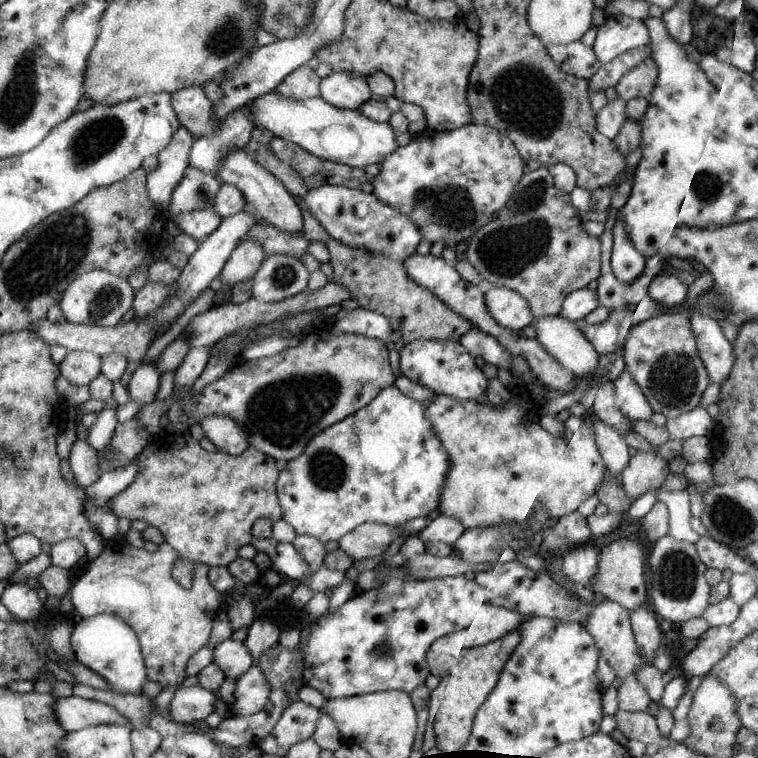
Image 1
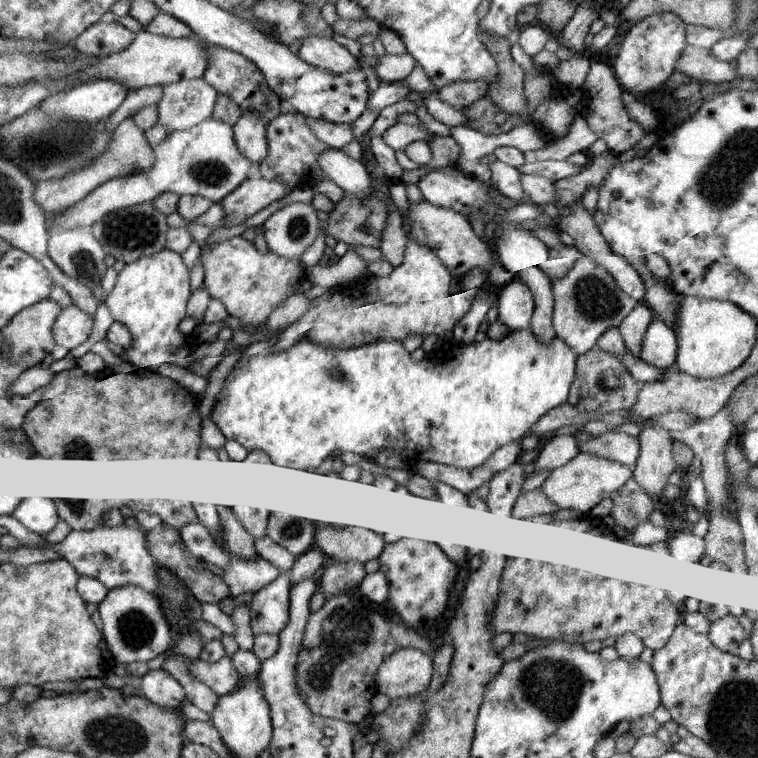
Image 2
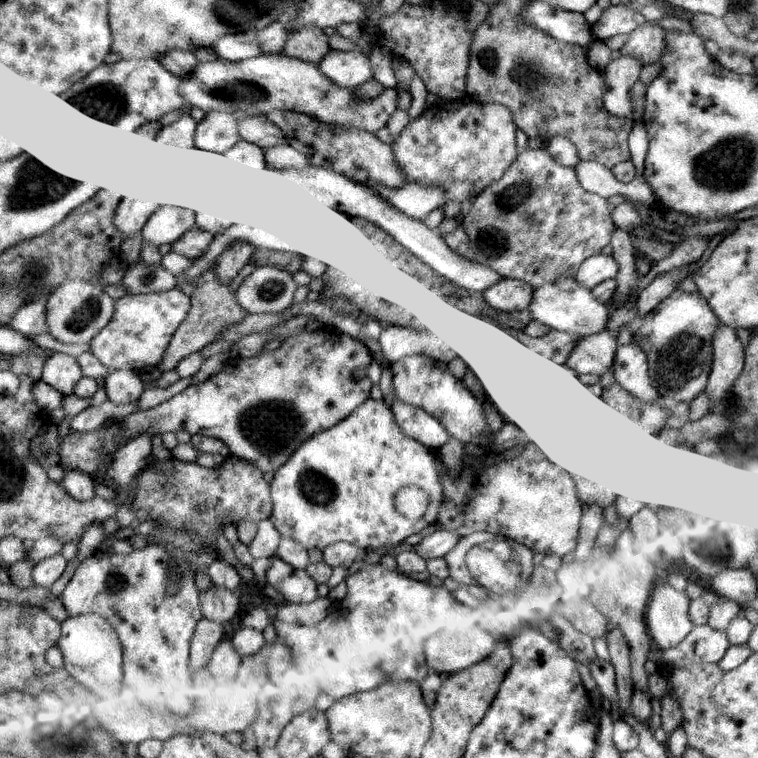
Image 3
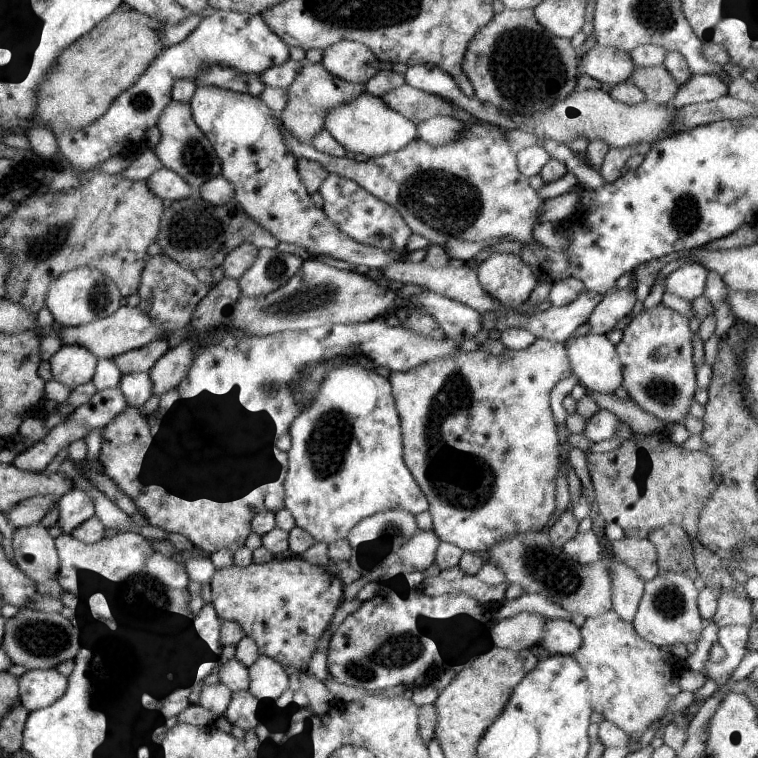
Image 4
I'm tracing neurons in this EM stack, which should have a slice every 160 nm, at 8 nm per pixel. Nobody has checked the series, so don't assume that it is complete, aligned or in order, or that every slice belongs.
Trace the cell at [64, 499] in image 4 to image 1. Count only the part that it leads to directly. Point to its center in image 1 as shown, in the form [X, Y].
[100, 498]

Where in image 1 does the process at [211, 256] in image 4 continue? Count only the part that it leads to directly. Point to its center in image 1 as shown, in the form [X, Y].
[275, 241]

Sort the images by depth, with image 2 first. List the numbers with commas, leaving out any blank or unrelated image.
2, 3, 1, 4

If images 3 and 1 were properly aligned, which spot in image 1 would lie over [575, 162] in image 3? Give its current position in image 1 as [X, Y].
[571, 189]

